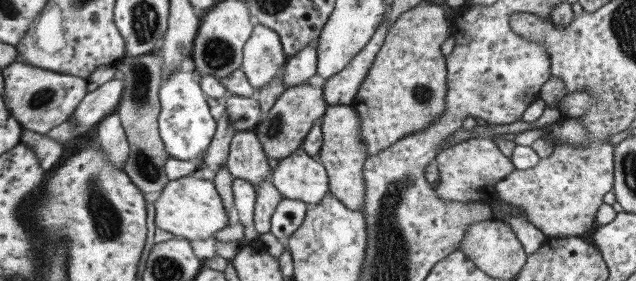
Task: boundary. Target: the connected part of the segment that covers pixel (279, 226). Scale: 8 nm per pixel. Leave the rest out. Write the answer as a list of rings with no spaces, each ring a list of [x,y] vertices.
[[[281,199],[273,214],[270,232],[287,246],[290,237],[303,225],[303,217],[309,207],[299,199]]]

